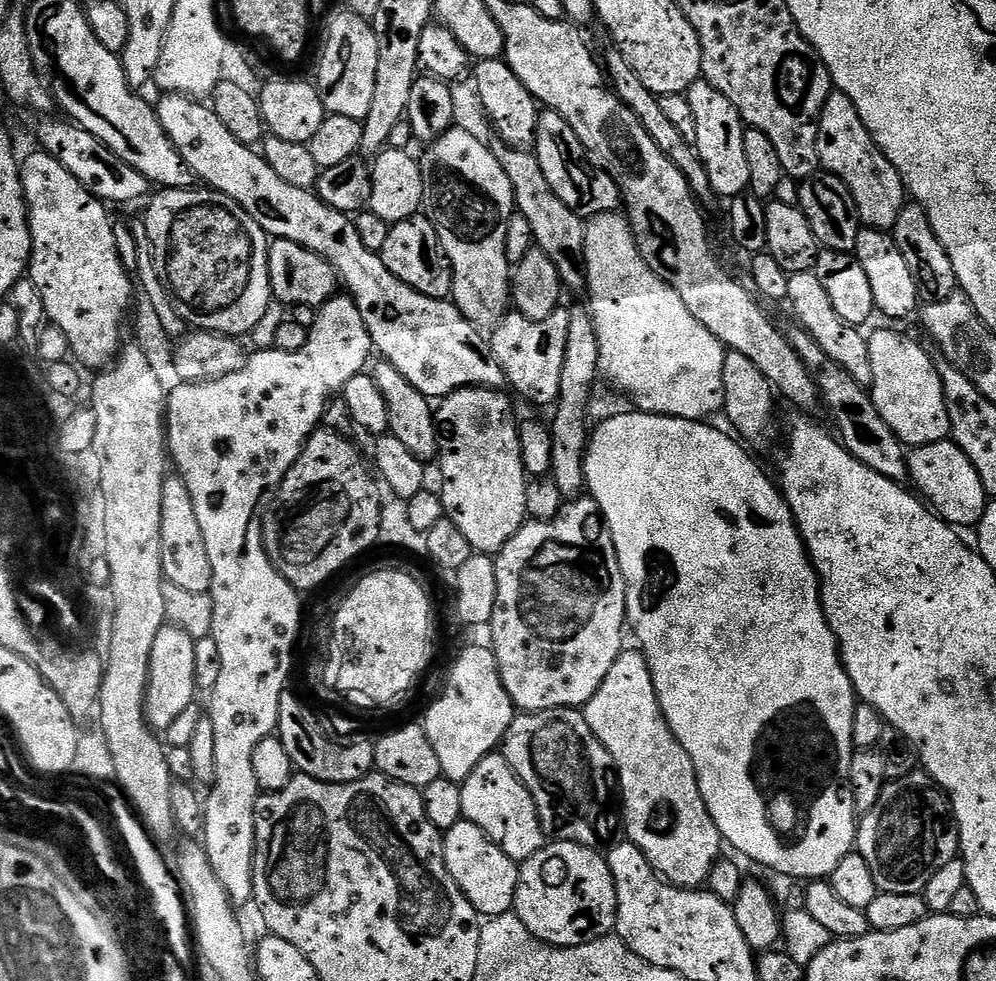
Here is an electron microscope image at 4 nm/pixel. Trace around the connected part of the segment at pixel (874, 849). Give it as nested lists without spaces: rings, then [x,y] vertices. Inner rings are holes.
[[[917,770],[906,778],[890,780],[885,784],[882,798],[878,798],[878,806],[863,813],[859,821],[855,847],[860,856],[866,858],[866,866],[870,866],[870,874],[874,874],[874,882],[880,892],[919,896],[936,871],[942,870],[946,862],[957,859],[960,833],[954,827],[947,795],[937,787],[927,772]]]

